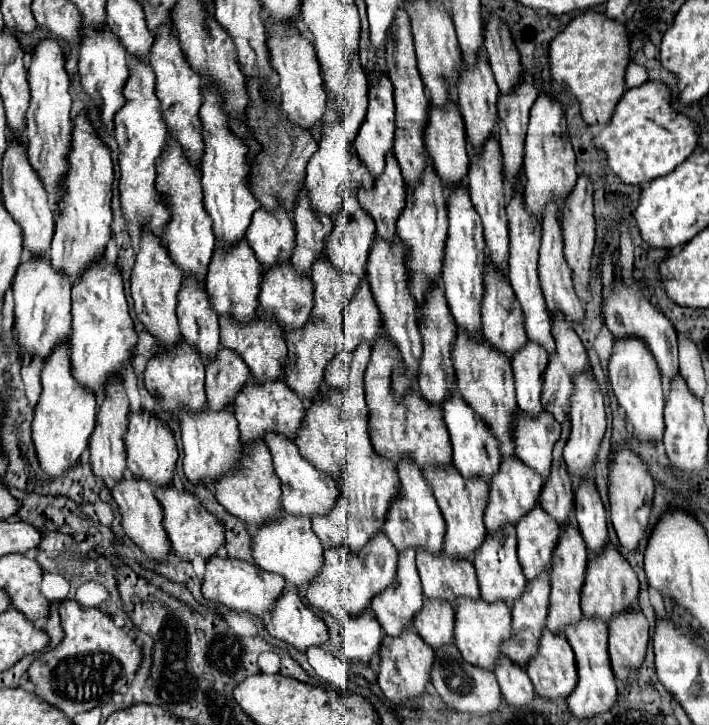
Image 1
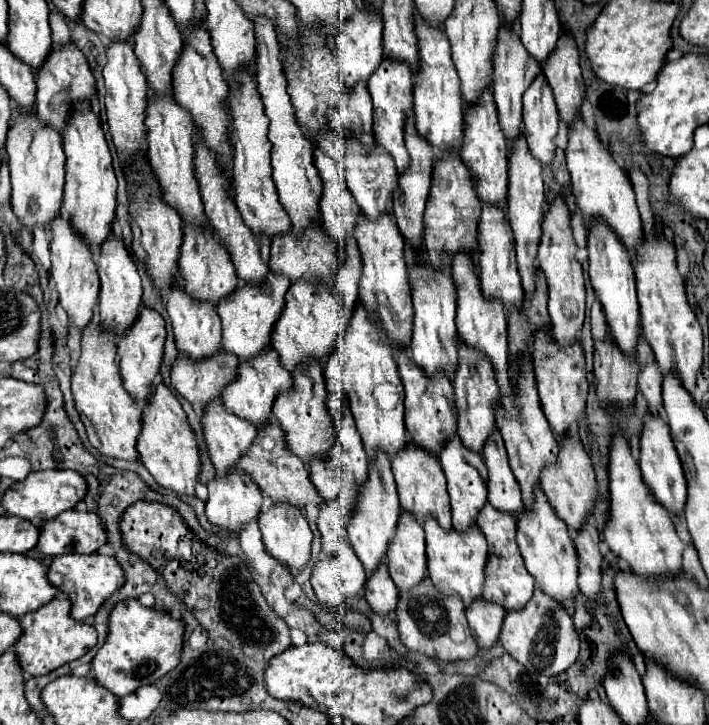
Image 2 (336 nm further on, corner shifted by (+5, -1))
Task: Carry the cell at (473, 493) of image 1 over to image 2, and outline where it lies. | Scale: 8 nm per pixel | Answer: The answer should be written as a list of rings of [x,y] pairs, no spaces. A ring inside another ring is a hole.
[[[396,349],[394,355],[396,355],[398,373],[400,373],[404,391],[406,391],[406,399],[404,399],[406,431],[416,445],[420,445],[432,453],[438,453],[442,449],[444,441],[456,433],[456,409],[454,409],[452,383],[444,373],[426,377],[426,373],[422,373],[422,369],[412,361],[412,357],[406,349]]]

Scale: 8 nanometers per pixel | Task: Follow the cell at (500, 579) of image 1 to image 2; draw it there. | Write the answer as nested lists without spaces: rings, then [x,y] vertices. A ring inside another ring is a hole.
[[[454,435],[452,439],[446,441],[446,445],[444,445],[444,449],[438,457],[440,457],[440,465],[444,469],[446,481],[448,481],[448,495],[450,495],[450,507],[452,507],[452,525],[454,525],[454,529],[464,531],[464,529],[468,529],[468,525],[472,525],[476,521],[478,511],[488,501],[488,497],[486,497],[488,469],[482,461],[480,453],[462,445],[458,435]]]

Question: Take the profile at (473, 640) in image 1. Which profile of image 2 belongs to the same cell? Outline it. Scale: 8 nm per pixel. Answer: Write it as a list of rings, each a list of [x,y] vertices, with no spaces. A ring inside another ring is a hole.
[[[436,517],[424,519],[424,531],[426,531],[426,561],[428,561],[428,575],[434,585],[438,585],[438,591],[444,595],[458,593],[464,601],[464,605],[470,605],[476,597],[482,595],[484,585],[484,567],[486,567],[486,539],[482,537],[482,531],[476,525],[470,525],[464,533],[456,529],[442,529]]]

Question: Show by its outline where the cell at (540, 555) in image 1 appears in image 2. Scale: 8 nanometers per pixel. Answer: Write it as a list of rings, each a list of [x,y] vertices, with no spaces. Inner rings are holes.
[[[494,429],[488,441],[484,443],[482,455],[488,467],[488,503],[492,503],[496,509],[516,515],[518,511],[522,511],[524,503],[520,497],[518,481],[508,465],[504,441],[498,429]]]

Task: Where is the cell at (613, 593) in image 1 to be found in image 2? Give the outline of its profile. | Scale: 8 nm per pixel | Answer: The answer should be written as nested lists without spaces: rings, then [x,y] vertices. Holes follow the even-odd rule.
[[[566,433],[560,439],[556,437],[556,441],[558,441],[558,455],[550,465],[546,465],[546,469],[542,469],[540,485],[550,505],[556,509],[558,517],[566,521],[572,533],[576,533],[596,503],[596,479],[594,479],[590,457],[584,451],[584,445],[576,435]]]

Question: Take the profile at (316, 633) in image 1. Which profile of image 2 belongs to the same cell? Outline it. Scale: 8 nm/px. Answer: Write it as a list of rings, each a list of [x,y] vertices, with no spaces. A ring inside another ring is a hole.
[[[288,503],[270,505],[258,515],[262,541],[272,557],[286,567],[302,569],[310,559],[312,531],[304,513]]]

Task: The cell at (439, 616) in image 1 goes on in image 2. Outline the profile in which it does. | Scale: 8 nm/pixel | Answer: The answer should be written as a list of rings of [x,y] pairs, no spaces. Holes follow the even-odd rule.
[[[404,511],[398,519],[398,529],[386,551],[386,565],[390,577],[400,591],[410,589],[426,577],[424,529],[414,513]]]

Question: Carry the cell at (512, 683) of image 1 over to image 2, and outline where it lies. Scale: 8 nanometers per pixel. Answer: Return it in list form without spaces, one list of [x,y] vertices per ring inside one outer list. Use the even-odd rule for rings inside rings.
[[[478,597],[472,601],[472,605],[466,609],[466,619],[470,623],[470,631],[478,647],[488,649],[494,643],[498,643],[504,615],[506,611],[500,605],[486,601],[484,597]]]

